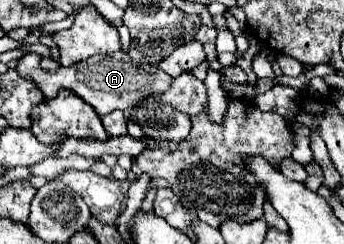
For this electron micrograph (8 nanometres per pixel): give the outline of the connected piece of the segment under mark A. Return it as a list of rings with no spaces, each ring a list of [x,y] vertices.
[[[115,51],[109,55],[95,55],[85,61],[79,61],[77,65],[59,67],[55,71],[43,69],[39,65],[39,55],[29,53],[29,55],[21,57],[21,61],[17,65],[17,73],[21,77],[27,77],[29,81],[33,81],[43,91],[45,99],[53,99],[53,97],[57,97],[57,93],[61,89],[69,89],[75,95],[79,95],[83,101],[87,101],[99,115],[107,115],[115,109],[131,111],[145,97],[149,97],[153,93],[165,93],[165,89],[173,81],[157,65],[135,65],[135,61],[131,61],[127,51]]]

